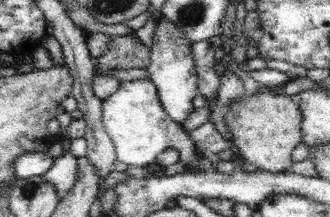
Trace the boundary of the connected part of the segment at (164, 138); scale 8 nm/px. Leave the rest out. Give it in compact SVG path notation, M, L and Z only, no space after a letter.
M149 78L139 80L123 80L119 88L102 100L102 123L106 133L112 138L116 148L116 160L127 166L148 166L156 163L157 156L165 150L179 151L179 164L186 164L187 173L197 173L197 166L208 162L197 149L195 141L183 129L181 123L175 123L165 111L158 88Z

